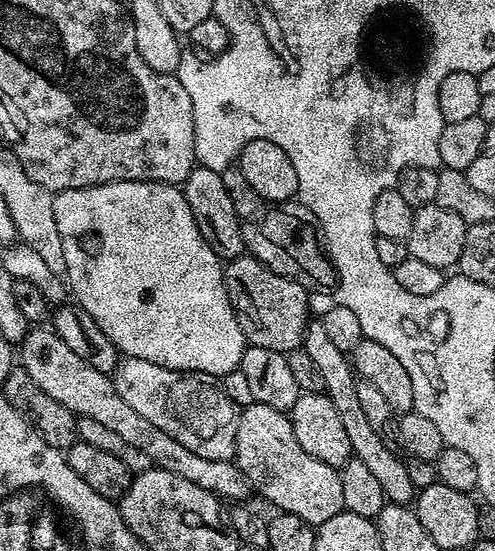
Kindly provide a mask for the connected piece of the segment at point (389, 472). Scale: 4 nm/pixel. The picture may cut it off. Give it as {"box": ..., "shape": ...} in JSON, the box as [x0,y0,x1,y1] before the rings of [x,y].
{"box":[301,319,417,505],"shape":[[[319,319],[312,320],[308,324],[307,330],[303,333],[301,348],[305,351],[305,355],[310,355],[313,359],[315,369],[323,380],[323,392],[327,394],[333,407],[337,407],[337,415],[341,415],[341,423],[349,435],[353,456],[361,459],[361,463],[365,463],[365,467],[369,467],[369,472],[380,481],[381,491],[390,504],[411,505],[417,496],[417,491],[413,487],[413,482],[409,480],[407,462],[388,442],[381,439],[381,435],[377,435],[377,431],[373,431],[369,418],[366,417],[365,410],[362,409],[361,402],[357,399],[357,374],[348,354],[340,351],[330,341],[329,334],[325,331],[322,320]]]}

